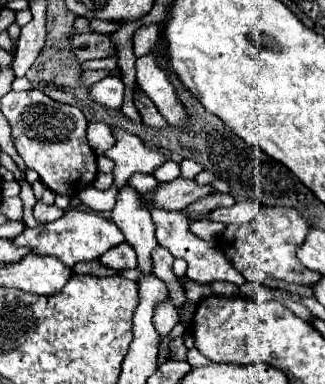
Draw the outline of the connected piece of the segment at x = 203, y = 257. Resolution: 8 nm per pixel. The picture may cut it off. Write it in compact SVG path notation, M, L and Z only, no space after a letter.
M151 205L149 210L156 226L155 236L158 243L167 248L175 258L186 260L188 264L186 276L190 280L202 282L202 284L210 284L214 280L226 280L226 282L232 282L236 286L242 286L246 282L246 278L226 260L218 242L206 242L206 240L202 240L190 232L188 218L183 212L170 212L154 205Z

